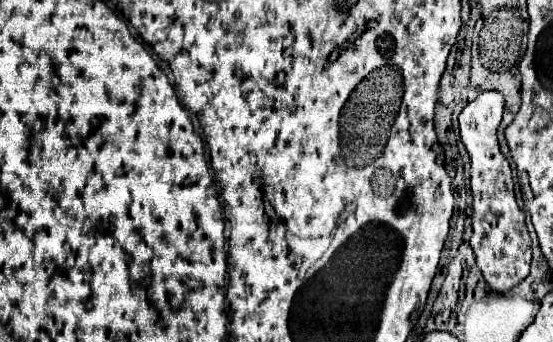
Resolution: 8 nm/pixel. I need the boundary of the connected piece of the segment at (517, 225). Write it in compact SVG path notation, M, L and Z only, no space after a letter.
M495 90L481 92L469 102L459 114L459 136L471 158L471 194L473 194L473 216L471 216L471 248L477 258L477 266L483 278L495 292L507 292L529 276L532 260L531 238L525 226L525 214L515 202L513 176L507 158L499 150L497 128L503 116L505 98Z

